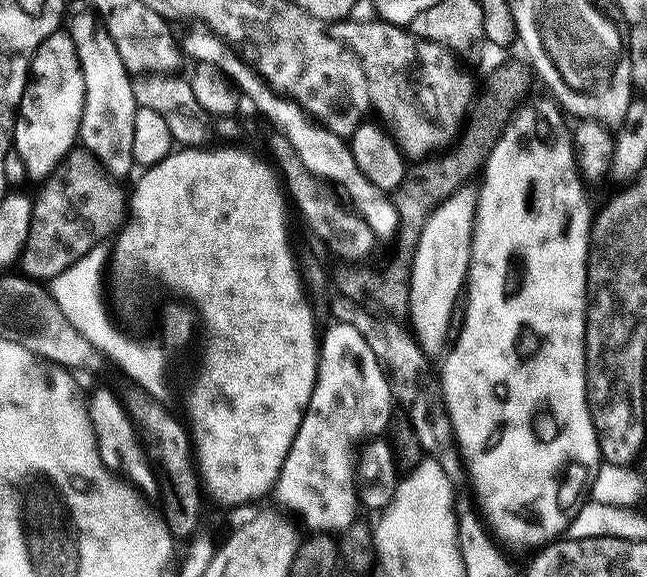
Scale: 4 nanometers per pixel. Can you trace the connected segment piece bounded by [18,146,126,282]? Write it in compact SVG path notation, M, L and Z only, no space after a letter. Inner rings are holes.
M77 146L63 157L62 163L43 181L40 193L32 201L30 234L18 261L29 281L50 282L58 274L78 263L87 252L119 229L126 220L124 192L83 147Z

